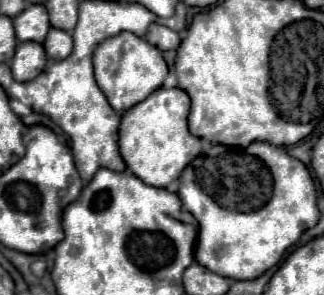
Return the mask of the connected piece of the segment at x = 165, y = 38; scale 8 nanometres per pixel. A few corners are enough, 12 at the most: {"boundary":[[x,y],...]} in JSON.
{"boundary":[[152,23],[144,37],[160,51],[178,49],[180,35]]}

